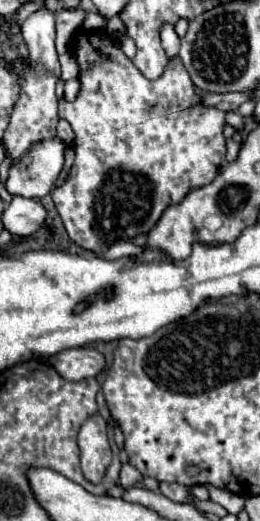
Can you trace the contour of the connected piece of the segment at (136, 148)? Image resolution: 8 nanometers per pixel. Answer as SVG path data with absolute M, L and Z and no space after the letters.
M80 30L80 36L76 38L76 60L80 64L78 78L82 80L82 92L74 102L60 100L58 108L60 118L68 120L76 134L76 160L66 174L64 184L52 190L52 200L68 236L84 250L102 254L114 242L148 234L168 206L182 202L190 190L206 186L218 176L226 156L226 138L222 136L226 122L224 112L214 108L206 108L202 104L182 108L172 102L200 100L184 64L178 58L170 60L166 72L158 80L148 80L122 54L120 46L110 36Z

